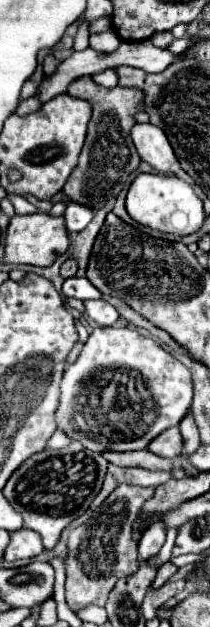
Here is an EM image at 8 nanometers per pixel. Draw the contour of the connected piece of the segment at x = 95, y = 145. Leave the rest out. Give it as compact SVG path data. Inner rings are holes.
M87 76L87 78L79 78L79 80L71 82L71 86L67 88L67 94L87 100L93 106L93 118L91 118L91 124L87 130L85 146L79 156L79 164L75 166L67 184L63 186L63 194L71 202L99 210L107 200L117 198L127 176L131 176L141 162L141 158L133 146L133 140L129 136L129 130L135 124L133 114L137 110L143 110L143 100L141 100L143 92L141 90L125 90L121 86L107 90L103 86L97 86Z

